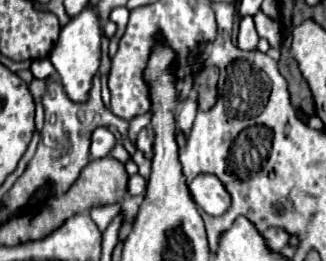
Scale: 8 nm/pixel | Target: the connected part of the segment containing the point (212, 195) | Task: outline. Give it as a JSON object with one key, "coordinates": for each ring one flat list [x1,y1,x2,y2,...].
{"coordinates":[[198,175,194,181,188,183,188,187,196,205,208,215,222,215,228,211,228,191,220,183,220,179,216,179,216,175]]}

